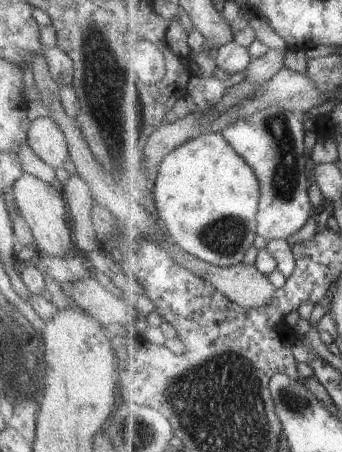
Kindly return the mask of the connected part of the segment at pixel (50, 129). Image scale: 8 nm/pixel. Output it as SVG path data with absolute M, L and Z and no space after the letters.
M51 117L33 120L26 132L26 142L34 155L52 170L69 165L67 141Z

